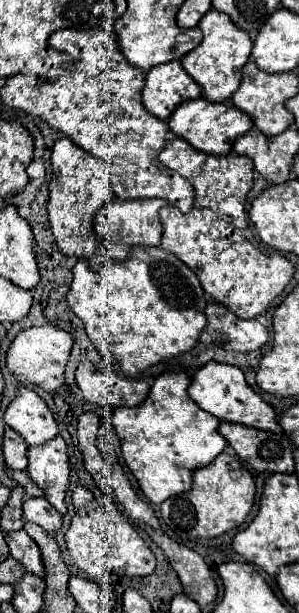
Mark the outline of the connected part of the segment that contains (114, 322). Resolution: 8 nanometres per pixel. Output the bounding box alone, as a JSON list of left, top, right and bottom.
[67,245,205,377]

